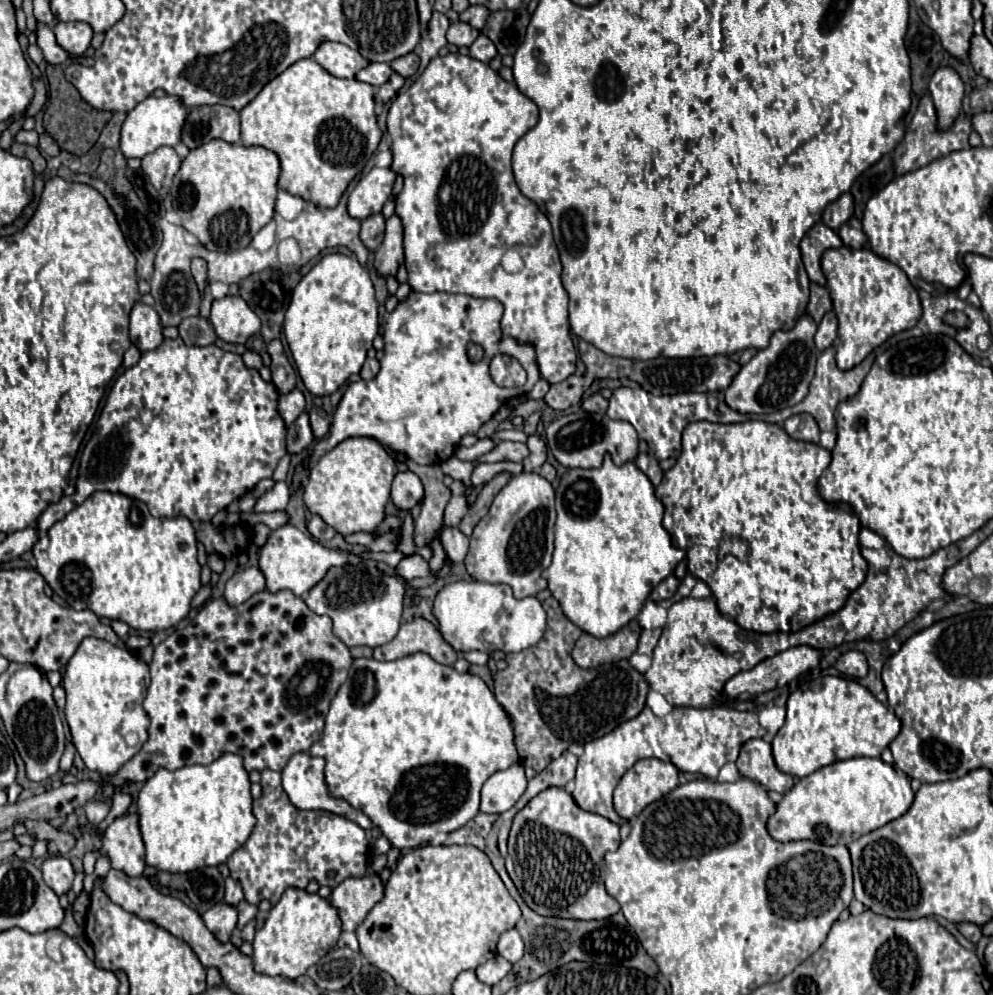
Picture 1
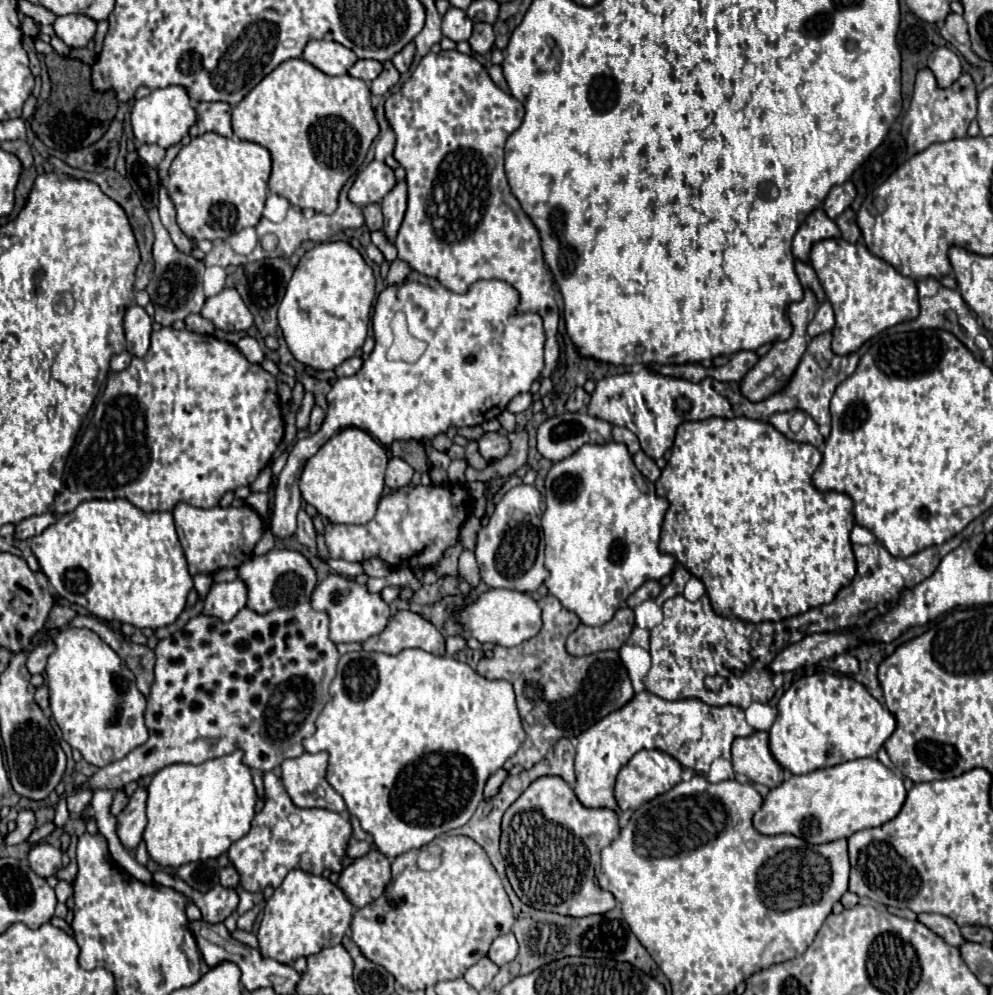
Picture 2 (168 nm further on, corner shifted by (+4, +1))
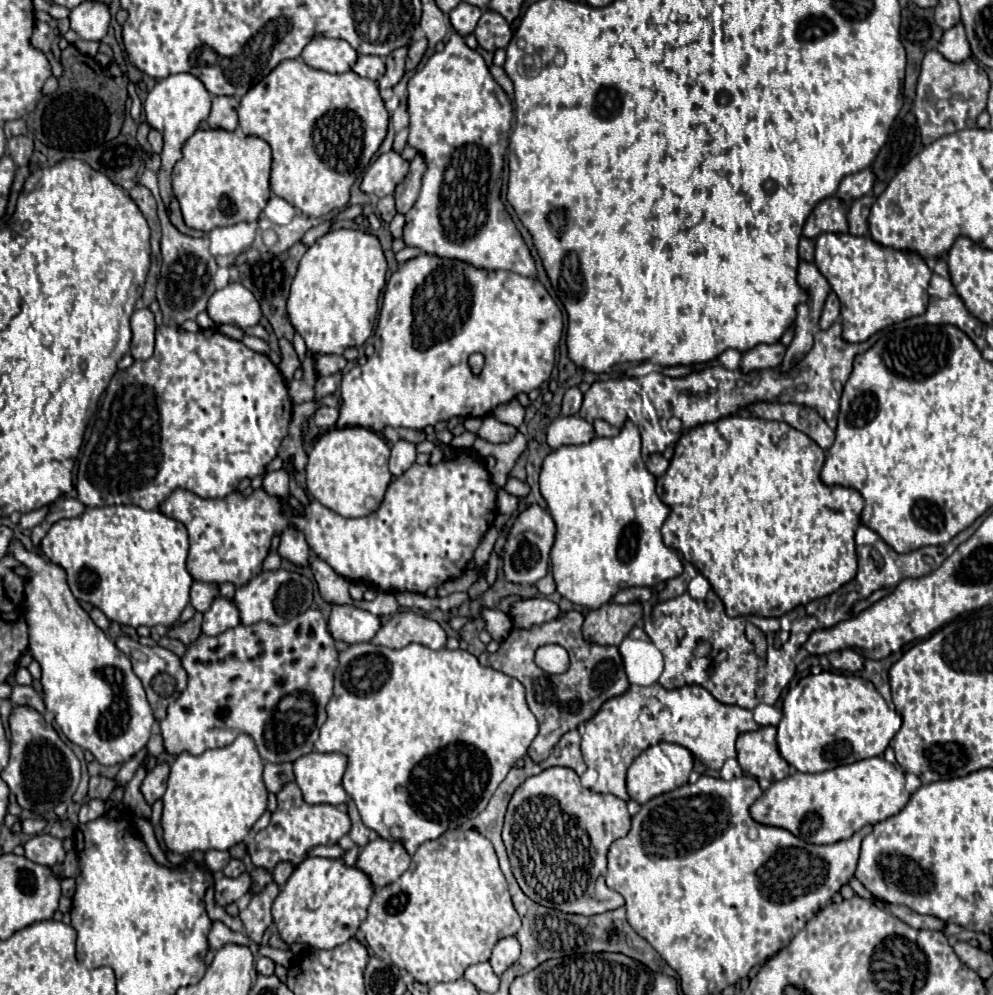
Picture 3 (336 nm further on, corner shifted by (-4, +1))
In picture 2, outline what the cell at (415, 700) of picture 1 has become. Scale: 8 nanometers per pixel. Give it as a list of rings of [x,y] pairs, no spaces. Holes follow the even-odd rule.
[[[408,648],[402,650],[396,656],[388,656],[388,654],[380,654],[380,652],[348,652],[340,658],[338,662],[338,674],[330,684],[330,700],[324,706],[324,710],[320,712],[318,720],[316,720],[316,732],[304,740],[304,748],[306,752],[328,752],[330,760],[328,760],[328,770],[326,770],[326,780],[328,784],[344,798],[348,812],[352,816],[356,816],[362,824],[362,828],[374,838],[376,848],[388,858],[394,860],[396,856],[412,850],[412,848],[420,848],[428,842],[432,842],[436,836],[446,834],[448,830],[460,828],[464,826],[472,814],[476,812],[478,802],[482,800],[482,790],[484,784],[488,780],[488,776],[496,770],[500,770],[504,766],[504,762],[514,756],[514,752],[520,748],[522,740],[524,740],[524,730],[520,724],[520,716],[516,710],[516,702],[514,702],[514,692],[512,692],[512,684],[504,682],[504,680],[486,680],[480,674],[476,674],[468,664],[448,658],[448,656],[434,656],[430,652],[424,650],[416,650],[416,648]]]

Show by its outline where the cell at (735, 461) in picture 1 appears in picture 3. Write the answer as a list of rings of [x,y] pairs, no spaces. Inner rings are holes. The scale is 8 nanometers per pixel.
[[[728,416],[720,418],[716,422],[700,424],[696,428],[690,428],[680,436],[674,448],[674,456],[670,460],[668,470],[658,478],[656,492],[660,500],[670,508],[668,518],[662,524],[662,540],[666,546],[674,548],[678,554],[682,554],[694,568],[712,584],[714,592],[722,598],[726,606],[728,616],[784,616],[798,604],[808,604],[808,600],[816,600],[820,596],[828,596],[836,592],[836,588],[844,586],[852,576],[856,576],[856,544],[854,544],[854,532],[860,526],[860,512],[864,508],[864,498],[854,488],[844,486],[826,486],[820,480],[820,468],[824,464],[824,450],[810,440],[806,434],[794,430],[786,422],[768,422],[754,416]]]

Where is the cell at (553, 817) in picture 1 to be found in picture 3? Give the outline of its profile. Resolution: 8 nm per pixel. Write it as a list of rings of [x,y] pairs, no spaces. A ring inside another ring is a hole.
[[[552,766],[536,776],[530,776],[516,788],[506,810],[502,840],[512,864],[512,872],[528,898],[544,904],[546,908],[558,908],[568,914],[594,916],[624,906],[624,898],[604,884],[604,874],[610,844],[620,836],[626,836],[628,830],[630,814],[624,800],[612,794],[596,794],[592,790],[584,790],[578,774],[572,768]]]

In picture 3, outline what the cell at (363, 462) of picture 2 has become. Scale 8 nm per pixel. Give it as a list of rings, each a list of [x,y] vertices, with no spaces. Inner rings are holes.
[[[348,426],[324,432],[308,454],[306,464],[306,488],[326,508],[344,518],[360,518],[372,514],[392,480],[388,470],[390,448],[382,436],[368,428]]]

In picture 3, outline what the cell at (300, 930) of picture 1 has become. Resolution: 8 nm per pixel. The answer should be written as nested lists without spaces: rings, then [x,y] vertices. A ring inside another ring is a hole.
[[[306,858],[296,866],[272,904],[274,924],[286,944],[304,942],[312,948],[332,950],[358,932],[372,894],[370,876],[356,866],[346,866],[342,858]]]

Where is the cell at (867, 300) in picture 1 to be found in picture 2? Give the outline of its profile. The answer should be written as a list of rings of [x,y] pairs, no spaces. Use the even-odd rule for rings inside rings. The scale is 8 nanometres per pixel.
[[[842,238],[820,240],[810,250],[810,262],[836,314],[836,326],[832,330],[834,354],[848,356],[882,330],[918,316],[916,282],[898,274],[892,264],[870,254],[862,242],[850,244]]]

